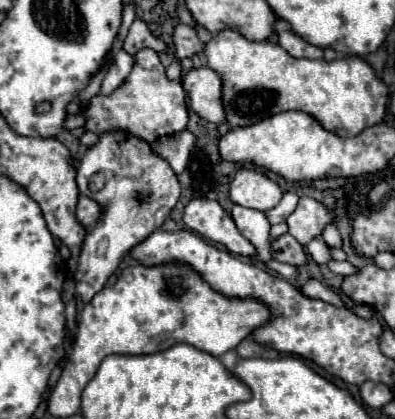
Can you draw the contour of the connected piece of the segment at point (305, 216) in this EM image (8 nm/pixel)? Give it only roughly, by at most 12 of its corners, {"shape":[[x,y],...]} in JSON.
{"shape":[[301,197],[289,233],[301,245],[333,221],[319,201]]}

